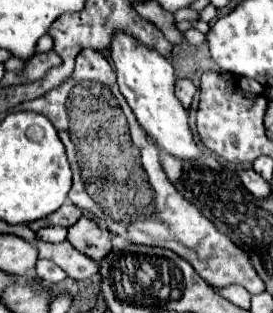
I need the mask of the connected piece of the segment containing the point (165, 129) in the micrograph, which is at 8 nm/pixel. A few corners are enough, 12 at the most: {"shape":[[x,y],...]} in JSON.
{"shape":[[118,33],[110,57],[142,129],[200,159],[166,57]]}

